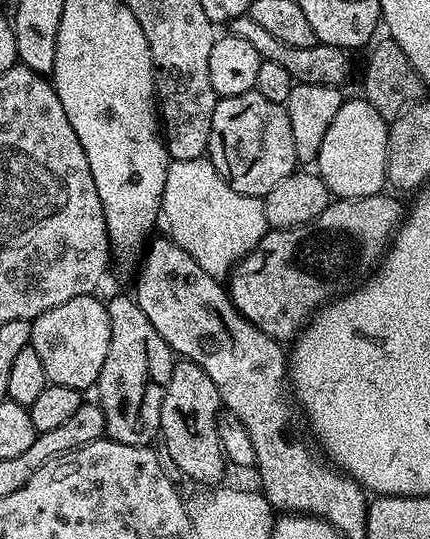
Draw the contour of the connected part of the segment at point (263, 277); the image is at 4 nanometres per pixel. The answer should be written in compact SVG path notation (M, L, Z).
M377 194L374 196L362 196L358 200L346 200L343 198L336 198L329 203L326 210L322 210L322 214L318 219L312 221L311 224L305 224L302 228L294 228L291 230L272 230L268 235L260 240L260 247L250 255L245 256L243 260L236 266L231 273L230 281L232 280L232 292L230 288L230 303L240 315L245 316L249 322L260 332L272 337L277 342L291 341L293 337L299 333L300 329L304 327L306 321L329 299L328 288L324 283L335 274L340 268L340 260L344 260L348 256L348 244L352 248L357 248L360 252L365 252L366 255L372 256L375 252L383 253L386 245L393 239L394 233L397 231L398 225L401 223L402 215L400 216L400 204L394 197L389 194Z

